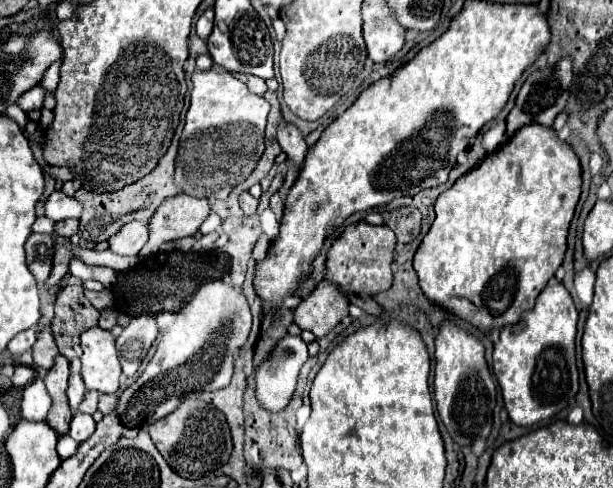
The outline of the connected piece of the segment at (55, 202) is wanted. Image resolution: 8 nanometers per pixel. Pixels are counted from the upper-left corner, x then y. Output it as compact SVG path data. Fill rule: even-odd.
M53 192L45 202L45 216L53 222L79 218L79 214L81 214L81 202L77 202L71 196L65 196L63 192Z

